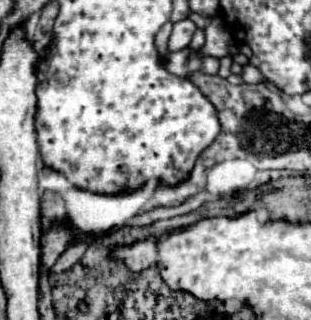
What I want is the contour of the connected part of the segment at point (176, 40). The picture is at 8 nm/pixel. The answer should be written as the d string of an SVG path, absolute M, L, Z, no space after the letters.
M188 18L176 22L174 28L172 28L172 34L170 34L170 40L168 40L168 50L176 52L176 50L182 50L182 48L190 46L194 30L196 30L196 24Z

